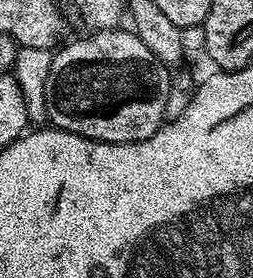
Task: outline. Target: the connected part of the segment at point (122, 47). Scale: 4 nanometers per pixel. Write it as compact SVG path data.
M132 29L98 30L86 33L84 36L86 38L77 38L74 42L67 43L65 47L62 45L54 53L51 72L47 76L47 88L45 89L45 112L48 121L58 130L66 130L84 138L93 138L97 142L142 142L151 136L155 136L155 132L160 130L166 121L167 96L171 89L171 82L169 82L170 67L163 65L155 56L155 52L151 52L151 48L147 48L147 44L143 44L143 40Z

